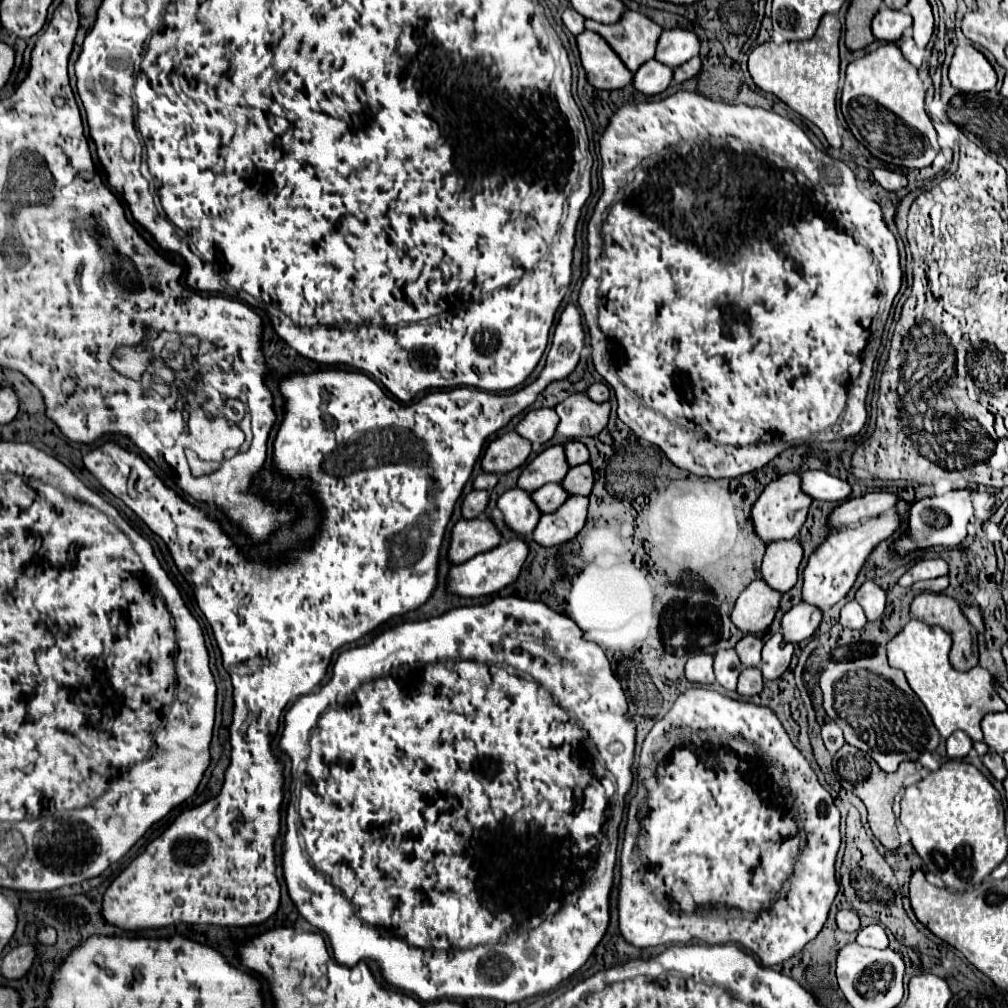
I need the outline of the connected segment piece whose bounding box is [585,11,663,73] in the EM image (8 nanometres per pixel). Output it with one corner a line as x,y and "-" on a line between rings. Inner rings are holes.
625,11
613,25
585,19
585,29
599,33
631,73
645,61
653,59
657,37
663,31
657,23
637,11

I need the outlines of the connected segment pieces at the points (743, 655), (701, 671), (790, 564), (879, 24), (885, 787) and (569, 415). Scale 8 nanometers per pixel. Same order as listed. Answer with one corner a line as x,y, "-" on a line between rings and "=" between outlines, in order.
745,635
737,645
735,651
739,655
739,661
743,667
755,667
757,661
761,661
761,639
757,639
755,635
=
695,655
685,663
685,679
689,683
711,685
713,677
713,657
711,655
=
799,537
789,541
773,541
761,563
761,579
779,593
789,591
799,579
803,547
=
881,7
879,13
873,17
871,31
875,39
885,43
895,43
903,35
903,31
911,27
911,15
907,11
893,11
=
863,755
865,759
865,765
867,765
867,777
865,779
857,779
853,783
853,791
855,795
865,803
867,811
869,811
869,827
875,835
875,839
887,847
887,849
897,849
899,847
899,833
897,833
897,827
895,827
895,815
893,815
893,797
897,795
897,791
903,787
903,781
907,775
915,773
915,763
907,761
907,763
901,763
899,769
895,773
885,773
879,769
879,765
869,757
869,755
=
571,395
555,405
555,413
559,415
557,433
569,439
593,437
607,425
609,411
609,403
595,405
595,401
589,401
585,395

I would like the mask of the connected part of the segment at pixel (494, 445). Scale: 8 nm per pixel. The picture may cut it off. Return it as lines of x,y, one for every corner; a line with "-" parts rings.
515,431
503,433
493,439
481,459
481,469
485,473
509,473
525,463
531,453
531,443
519,437

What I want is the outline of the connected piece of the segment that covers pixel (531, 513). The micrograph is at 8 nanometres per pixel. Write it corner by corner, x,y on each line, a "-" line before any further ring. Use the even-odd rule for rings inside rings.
517,487
505,491
497,499
497,509
503,513
505,525
521,537
531,535
541,517
533,501
529,501
529,493
523,493
523,489
517,489

